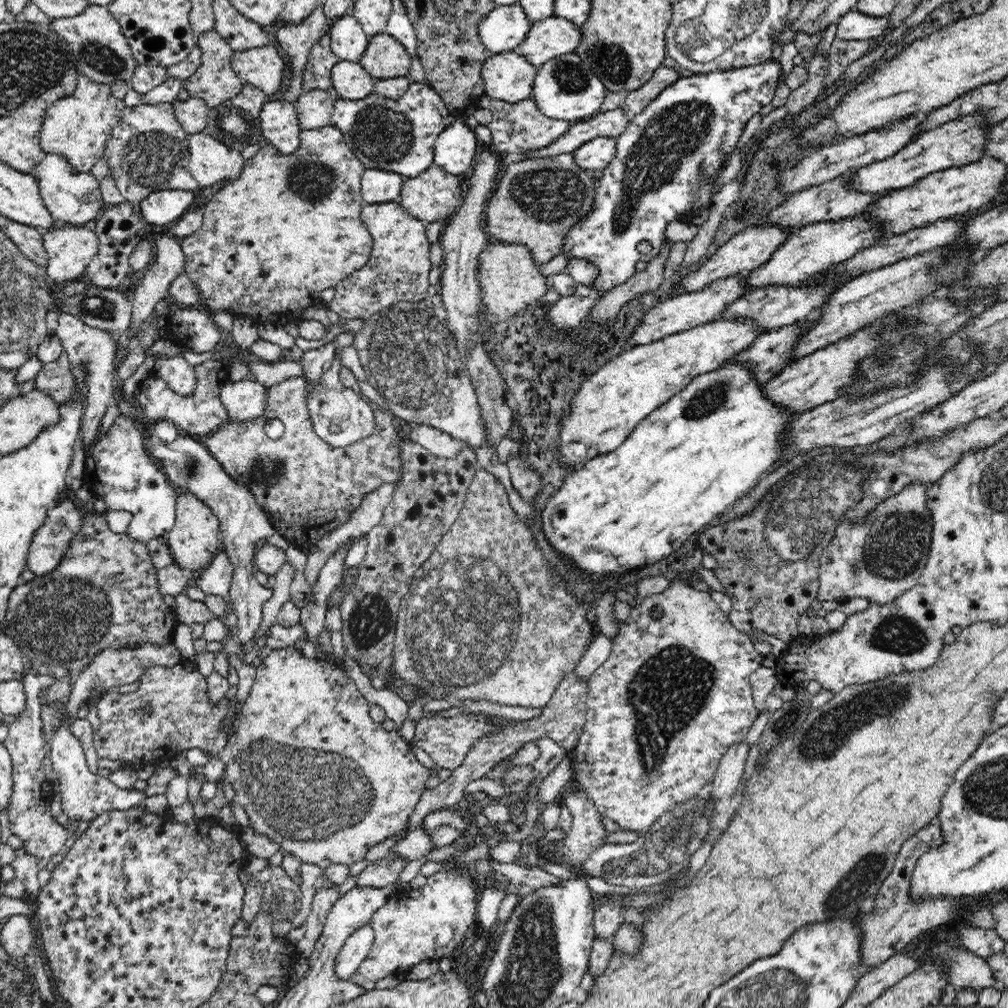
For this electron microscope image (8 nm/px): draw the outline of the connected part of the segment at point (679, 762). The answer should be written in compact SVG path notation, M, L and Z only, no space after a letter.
M672 582L670 588L662 594L654 594L630 612L630 618L620 626L620 634L613 639L613 649L608 660L593 673L587 684L588 696L585 700L585 724L579 736L578 746L570 753L573 762L574 777L597 806L602 817L611 818L625 831L648 831L653 824L672 810L677 804L685 803L700 795L701 790L715 776L722 755L736 743L745 742L753 722L759 716L753 701L750 675L763 665L763 655L754 649L754 642L747 633L738 631L726 617L716 601L708 592L698 592L682 582Z

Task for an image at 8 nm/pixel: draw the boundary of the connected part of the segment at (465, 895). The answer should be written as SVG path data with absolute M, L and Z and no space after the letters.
M448 868L427 878L422 889L413 890L404 887L394 893L371 916L369 925L374 929L375 939L367 957L362 961L358 970L349 978L352 983L366 989L374 990L374 984L384 976L397 976L400 983L408 979L408 972L421 960L438 960L439 957L450 955L462 946L462 940L468 928L475 924L476 917L476 888L473 875L464 870Z

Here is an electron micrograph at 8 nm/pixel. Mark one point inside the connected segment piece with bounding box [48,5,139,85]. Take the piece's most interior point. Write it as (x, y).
(101, 49)

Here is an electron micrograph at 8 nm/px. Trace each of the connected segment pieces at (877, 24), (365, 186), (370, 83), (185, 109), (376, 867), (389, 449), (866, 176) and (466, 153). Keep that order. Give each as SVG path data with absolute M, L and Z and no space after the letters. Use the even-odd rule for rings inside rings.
M853 8L840 17L835 36L846 38L846 40L875 39L892 30L889 22L890 14L878 18L877 16L868 16L865 12Z
M368 169L361 178L361 195L367 204L397 202L405 178L395 172Z
M338 62L332 70L332 81L336 92L347 100L361 100L374 93L375 80L360 62Z
M188 98L185 102L180 100L173 103L176 119L189 135L202 134L208 126L210 108L204 100Z
M388 855L369 864L358 875L358 887L383 889L396 883L406 861Z
M304 377L286 378L269 389L268 408L262 416L253 420L231 420L214 432L210 438L202 437L202 445L222 465L222 469L238 484L245 485L257 497L257 503L267 513L277 532L283 534L292 544L312 547L320 536L336 530L340 524L348 522L350 515L369 492L378 490L386 483L399 480L402 474L400 442L403 439L397 428L396 417L388 410L370 404L375 414L374 432L365 439L345 447L331 447L312 429L310 413L306 406L307 382ZM269 418L279 418L285 426L282 437L270 439L264 431L264 423Z
M968 115L958 120L951 120L946 124L941 124L940 128L932 132L922 134L918 140L900 148L894 156L856 169L854 176L848 180L848 185L850 189L860 193L882 195L894 189L913 185L933 172L976 162L983 157L982 148L984 148L989 130L982 124L982 115Z
M458 114L450 128L434 144L433 164L451 175L466 176L472 169L478 140L475 132Z

